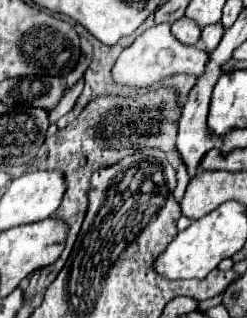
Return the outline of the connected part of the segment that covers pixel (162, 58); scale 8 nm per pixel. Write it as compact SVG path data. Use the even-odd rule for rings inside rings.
M158 24L148 28L142 36L138 36L116 60L114 64L114 84L120 86L132 86L132 88L146 88L152 86L164 78L170 78L174 74L194 74L200 76L204 70L204 64L208 60L208 52L198 50L196 46L184 46L180 44L172 32L170 24Z

